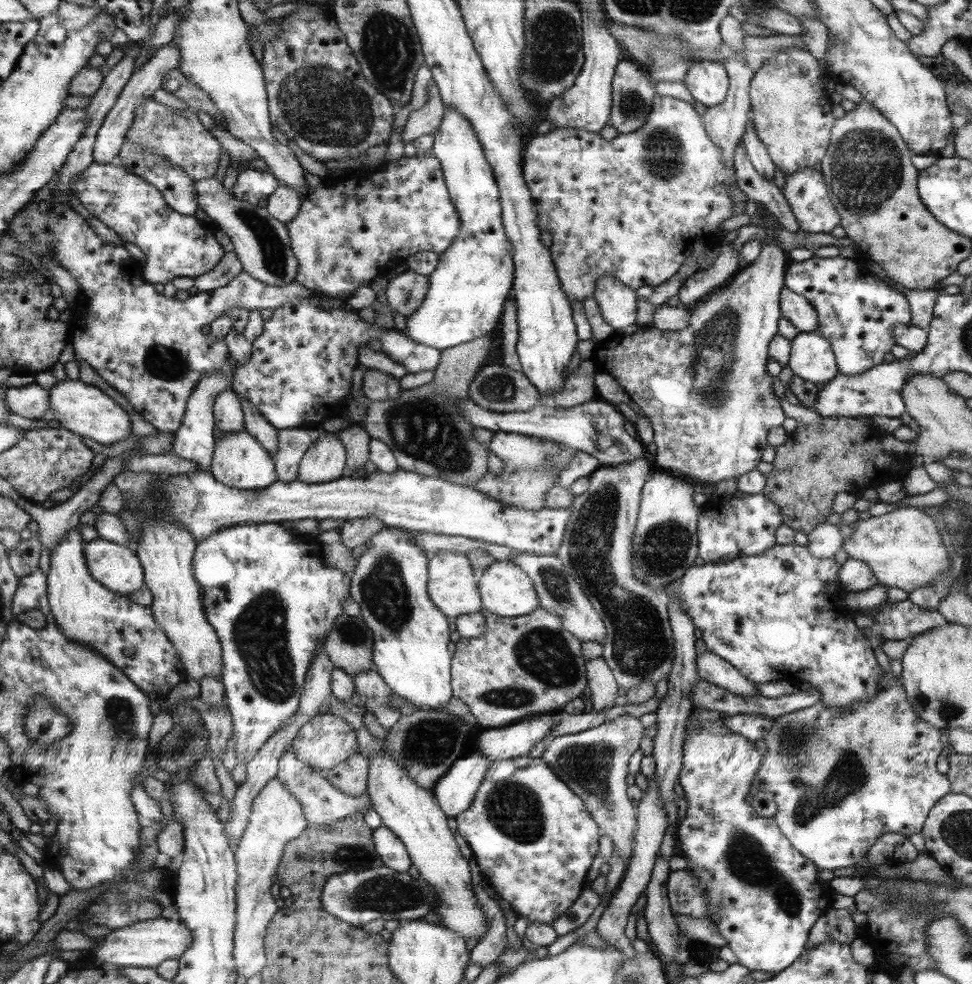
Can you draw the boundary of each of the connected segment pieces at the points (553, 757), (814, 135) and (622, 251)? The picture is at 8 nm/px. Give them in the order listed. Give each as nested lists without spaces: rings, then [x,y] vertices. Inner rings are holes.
[[[622,714],[596,728],[547,740],[541,758],[583,801],[590,814],[613,841],[614,851],[628,866],[637,827],[636,808],[626,796],[628,758],[638,750],[644,728],[634,715]]]
[[[786,49],[782,53],[770,58],[760,71],[756,72],[751,80],[749,88],[751,98],[751,122],[753,122],[756,134],[766,146],[768,154],[775,166],[788,176],[803,168],[813,168],[822,163],[827,154],[827,148],[831,144],[831,128],[837,121],[832,116],[832,102],[824,94],[822,98],[822,84],[820,84],[820,64],[816,62],[816,56],[808,50]]]
[[[659,95],[655,97],[651,113],[647,116],[647,121],[639,129],[631,133],[618,133],[613,140],[604,140],[599,133],[585,131],[576,127],[564,127],[551,130],[544,135],[537,135],[528,142],[523,150],[523,177],[527,183],[528,190],[531,190],[532,203],[535,204],[538,214],[538,225],[541,231],[547,230],[552,235],[553,241],[550,246],[551,257],[554,259],[559,281],[562,283],[564,291],[567,291],[568,298],[572,302],[583,302],[589,296],[595,296],[597,282],[603,276],[611,276],[621,280],[626,286],[636,290],[641,286],[658,286],[664,281],[672,278],[674,274],[683,268],[689,258],[703,256],[707,250],[716,247],[716,228],[735,216],[734,200],[730,198],[729,184],[736,182],[737,172],[735,167],[729,169],[725,165],[725,158],[721,148],[709,137],[708,130],[701,115],[694,109],[694,106],[686,101]]]

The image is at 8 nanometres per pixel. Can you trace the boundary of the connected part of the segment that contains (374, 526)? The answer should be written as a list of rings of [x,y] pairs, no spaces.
[[[375,516],[355,518],[345,523],[338,529],[340,541],[351,550],[367,544],[374,535],[385,528],[385,524]]]

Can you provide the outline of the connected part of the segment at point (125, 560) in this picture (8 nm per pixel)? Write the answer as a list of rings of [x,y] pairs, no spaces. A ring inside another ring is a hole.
[[[98,537],[86,543],[85,553],[93,577],[110,590],[129,596],[146,586],[143,565],[132,547]]]

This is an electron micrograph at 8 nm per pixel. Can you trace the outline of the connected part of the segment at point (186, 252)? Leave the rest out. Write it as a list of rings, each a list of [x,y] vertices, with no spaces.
[[[95,162],[77,176],[72,188],[86,209],[102,218],[102,222],[116,230],[127,242],[143,250],[147,258],[144,278],[149,283],[165,285],[178,277],[202,276],[213,269],[225,253],[216,241],[214,226],[202,223],[194,215],[176,212],[166,204],[160,190],[118,162]]]

